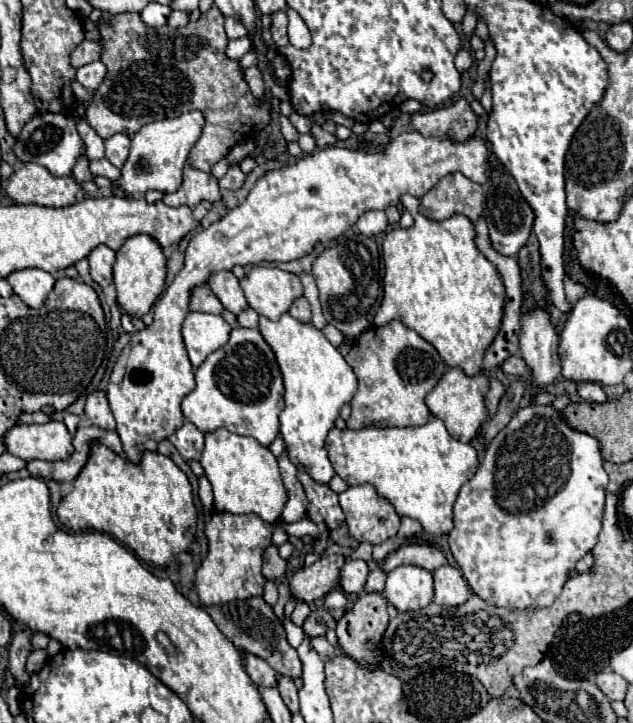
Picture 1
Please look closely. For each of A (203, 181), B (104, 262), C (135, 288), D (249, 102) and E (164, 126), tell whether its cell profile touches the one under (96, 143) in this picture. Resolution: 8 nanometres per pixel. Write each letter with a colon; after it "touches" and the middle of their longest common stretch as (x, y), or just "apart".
A: apart
B: apart
C: apart
D: touches (93, 129)
E: apart

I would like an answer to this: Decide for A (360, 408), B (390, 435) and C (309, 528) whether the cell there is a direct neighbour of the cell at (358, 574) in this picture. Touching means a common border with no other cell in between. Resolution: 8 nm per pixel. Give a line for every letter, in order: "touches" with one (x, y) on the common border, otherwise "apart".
A: apart
B: apart
C: apart

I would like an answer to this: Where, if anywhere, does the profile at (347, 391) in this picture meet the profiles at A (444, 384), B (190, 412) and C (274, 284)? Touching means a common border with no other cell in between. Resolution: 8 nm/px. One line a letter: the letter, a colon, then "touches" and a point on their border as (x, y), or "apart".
A: apart
B: touches (281, 374)
C: touches (274, 320)

